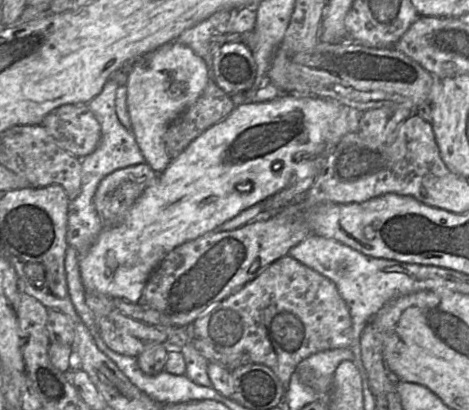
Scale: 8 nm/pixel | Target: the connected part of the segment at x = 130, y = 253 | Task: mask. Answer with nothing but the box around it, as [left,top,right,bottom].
[79,93,362,303]

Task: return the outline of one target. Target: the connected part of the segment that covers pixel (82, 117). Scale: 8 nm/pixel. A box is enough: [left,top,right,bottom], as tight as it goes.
[40,104,101,159]

